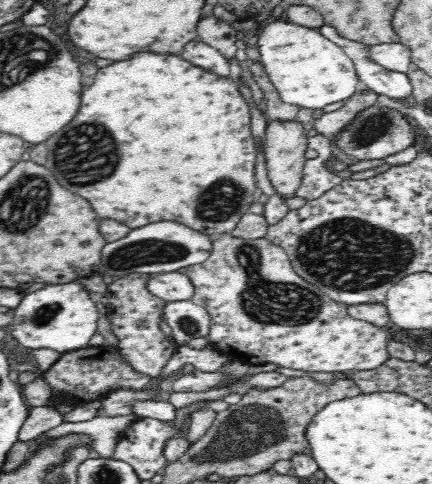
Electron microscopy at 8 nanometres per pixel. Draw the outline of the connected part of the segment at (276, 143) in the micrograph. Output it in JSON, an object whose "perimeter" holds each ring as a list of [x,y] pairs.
{"perimeter":[[[268,119],[265,132],[265,160],[268,178],[276,192],[284,198],[295,196],[300,188],[303,168],[307,162],[305,153],[308,149],[309,126],[300,122],[275,122]]]}

